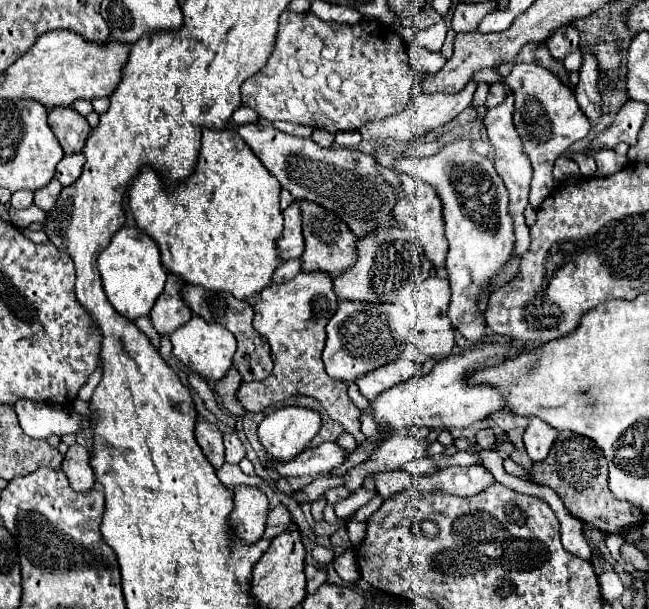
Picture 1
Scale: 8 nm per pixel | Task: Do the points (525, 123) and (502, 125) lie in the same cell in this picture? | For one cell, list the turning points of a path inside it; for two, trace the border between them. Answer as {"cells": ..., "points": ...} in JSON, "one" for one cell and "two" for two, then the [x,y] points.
{"cells":"two","points":[[514,95],[513,122],[520,136],[524,153],[528,156],[533,169],[529,203]]}

